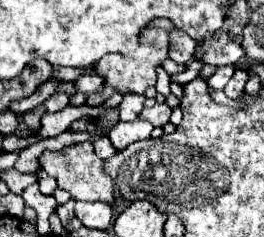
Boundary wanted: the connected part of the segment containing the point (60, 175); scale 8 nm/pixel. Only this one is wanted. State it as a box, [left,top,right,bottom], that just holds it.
[39,141,113,203]

